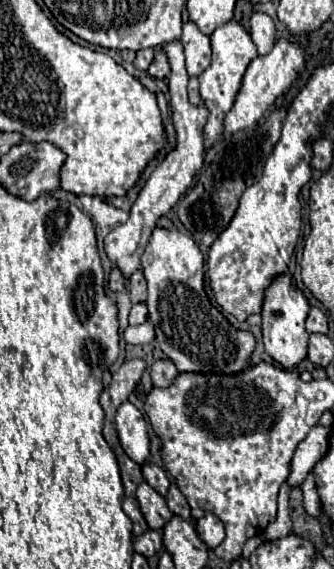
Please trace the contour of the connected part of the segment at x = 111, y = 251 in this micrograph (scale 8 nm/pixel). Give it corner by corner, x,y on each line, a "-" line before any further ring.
181,40
165,42
165,46
159,46
159,50
163,50
167,54
169,66
171,66
167,86
169,86
169,106
171,106
173,126
175,126
175,146
165,154
165,158
161,158
155,172
149,176
145,186
139,190
137,200
131,206
127,222
115,226
105,236
105,254
121,270
125,280
129,280
131,274
141,266
141,254
143,254
143,250
145,250
145,246
151,238
153,228
157,226
157,220
161,216
165,216
175,206
179,196
191,184
193,174
203,166
203,156
205,156
203,124
207,120
207,110
203,106
193,106
187,100
187,80
189,80
189,76
187,76
187,70
185,70
185,56
183,56

